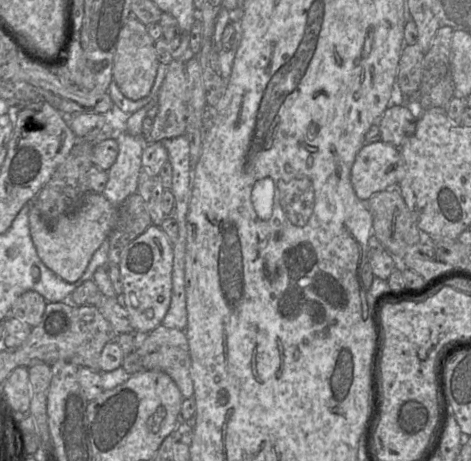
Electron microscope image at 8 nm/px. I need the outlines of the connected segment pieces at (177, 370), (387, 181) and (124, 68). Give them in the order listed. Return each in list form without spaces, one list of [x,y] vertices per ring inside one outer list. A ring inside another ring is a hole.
[[[159,325],[147,334],[140,350],[140,356],[142,369],[160,370],[166,373],[177,385],[183,399],[195,397],[191,350],[185,331]]]
[[[382,140],[364,143],[350,172],[353,189],[363,201],[374,193],[397,187],[399,148]]]
[[[131,12],[121,31],[113,60],[113,80],[122,94],[130,100],[140,100],[152,90],[159,67],[154,42],[155,40],[148,34],[147,26]]]

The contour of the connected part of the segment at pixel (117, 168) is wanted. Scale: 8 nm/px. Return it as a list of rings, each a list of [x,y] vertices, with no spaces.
[[[127,132],[117,134],[119,152],[115,163],[107,171],[108,182],[104,196],[113,205],[120,207],[132,194],[137,193],[138,179],[142,171],[142,153],[146,141]]]

